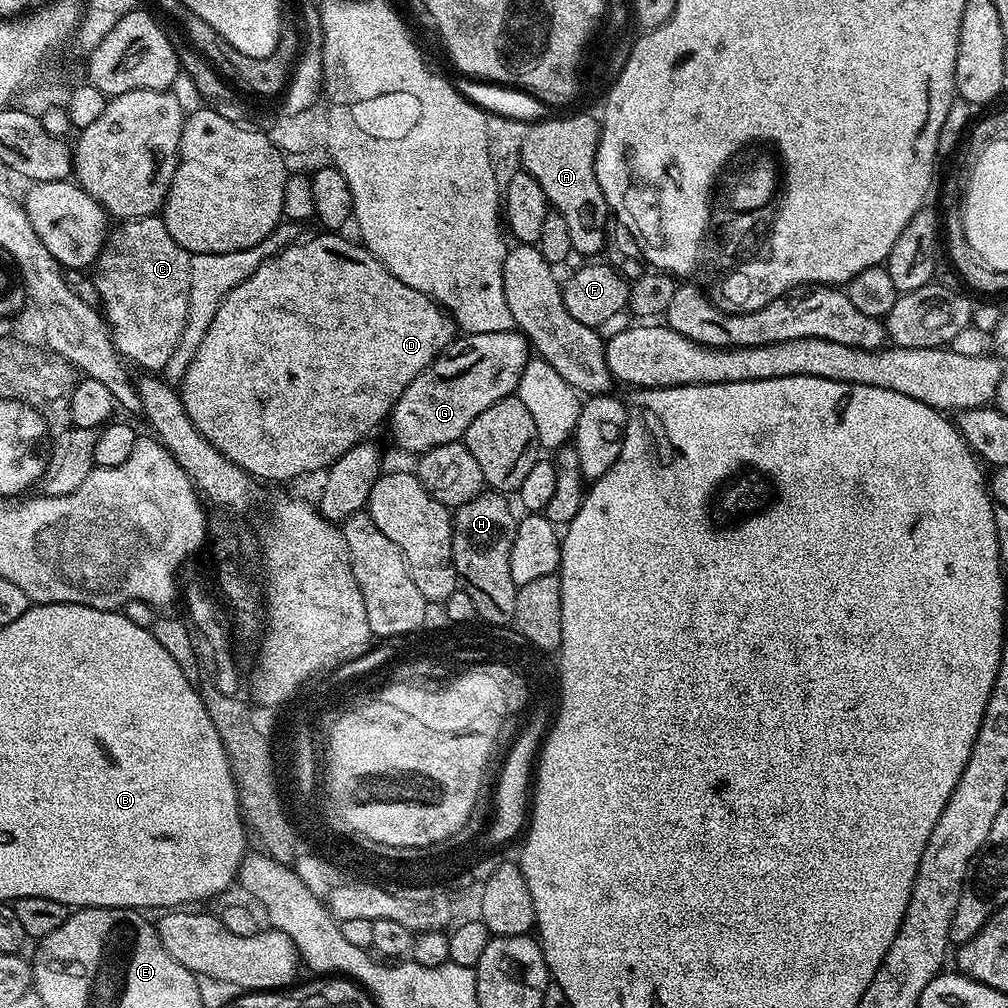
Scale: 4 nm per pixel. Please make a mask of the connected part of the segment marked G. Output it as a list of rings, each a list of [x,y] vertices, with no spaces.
[[[519,330],[486,334],[469,332],[461,335],[440,352],[438,358],[434,358],[434,362],[430,362],[430,366],[422,370],[422,374],[418,374],[418,378],[414,378],[414,382],[410,382],[410,386],[406,386],[406,390],[398,398],[390,417],[393,442],[404,452],[423,454],[443,444],[463,441],[470,422],[474,422],[474,418],[478,418],[482,410],[490,410],[494,402],[515,393],[529,359],[530,345]]]

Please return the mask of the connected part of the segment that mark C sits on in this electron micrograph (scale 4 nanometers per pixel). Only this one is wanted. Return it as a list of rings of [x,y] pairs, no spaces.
[[[159,215],[143,216],[140,219],[132,219],[123,221],[115,225],[110,231],[109,236],[104,241],[103,250],[100,251],[99,257],[93,264],[90,277],[95,283],[96,289],[101,301],[101,309],[108,326],[111,328],[111,338],[114,347],[119,355],[127,362],[140,366],[144,372],[160,372],[163,371],[166,362],[170,360],[170,356],[176,349],[178,342],[181,340],[182,332],[185,330],[186,314],[189,312],[189,292],[190,292],[190,262],[191,253],[184,247],[178,246],[174,242],[174,238],[170,237],[170,232],[166,230],[163,217]]]

